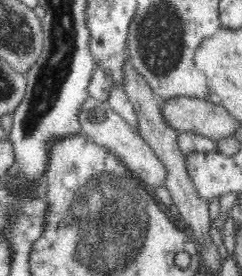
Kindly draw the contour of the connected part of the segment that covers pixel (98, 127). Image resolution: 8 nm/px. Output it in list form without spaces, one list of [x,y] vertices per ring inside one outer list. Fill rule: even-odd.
[[[92,97],[86,98],[80,112],[78,112],[82,134],[90,137],[99,145],[109,148],[123,164],[132,172],[139,175],[144,184],[152,186],[164,186],[166,184],[166,167],[150,148],[150,145],[141,137],[141,134],[134,130],[117,112],[111,108],[109,101],[99,102]]]

